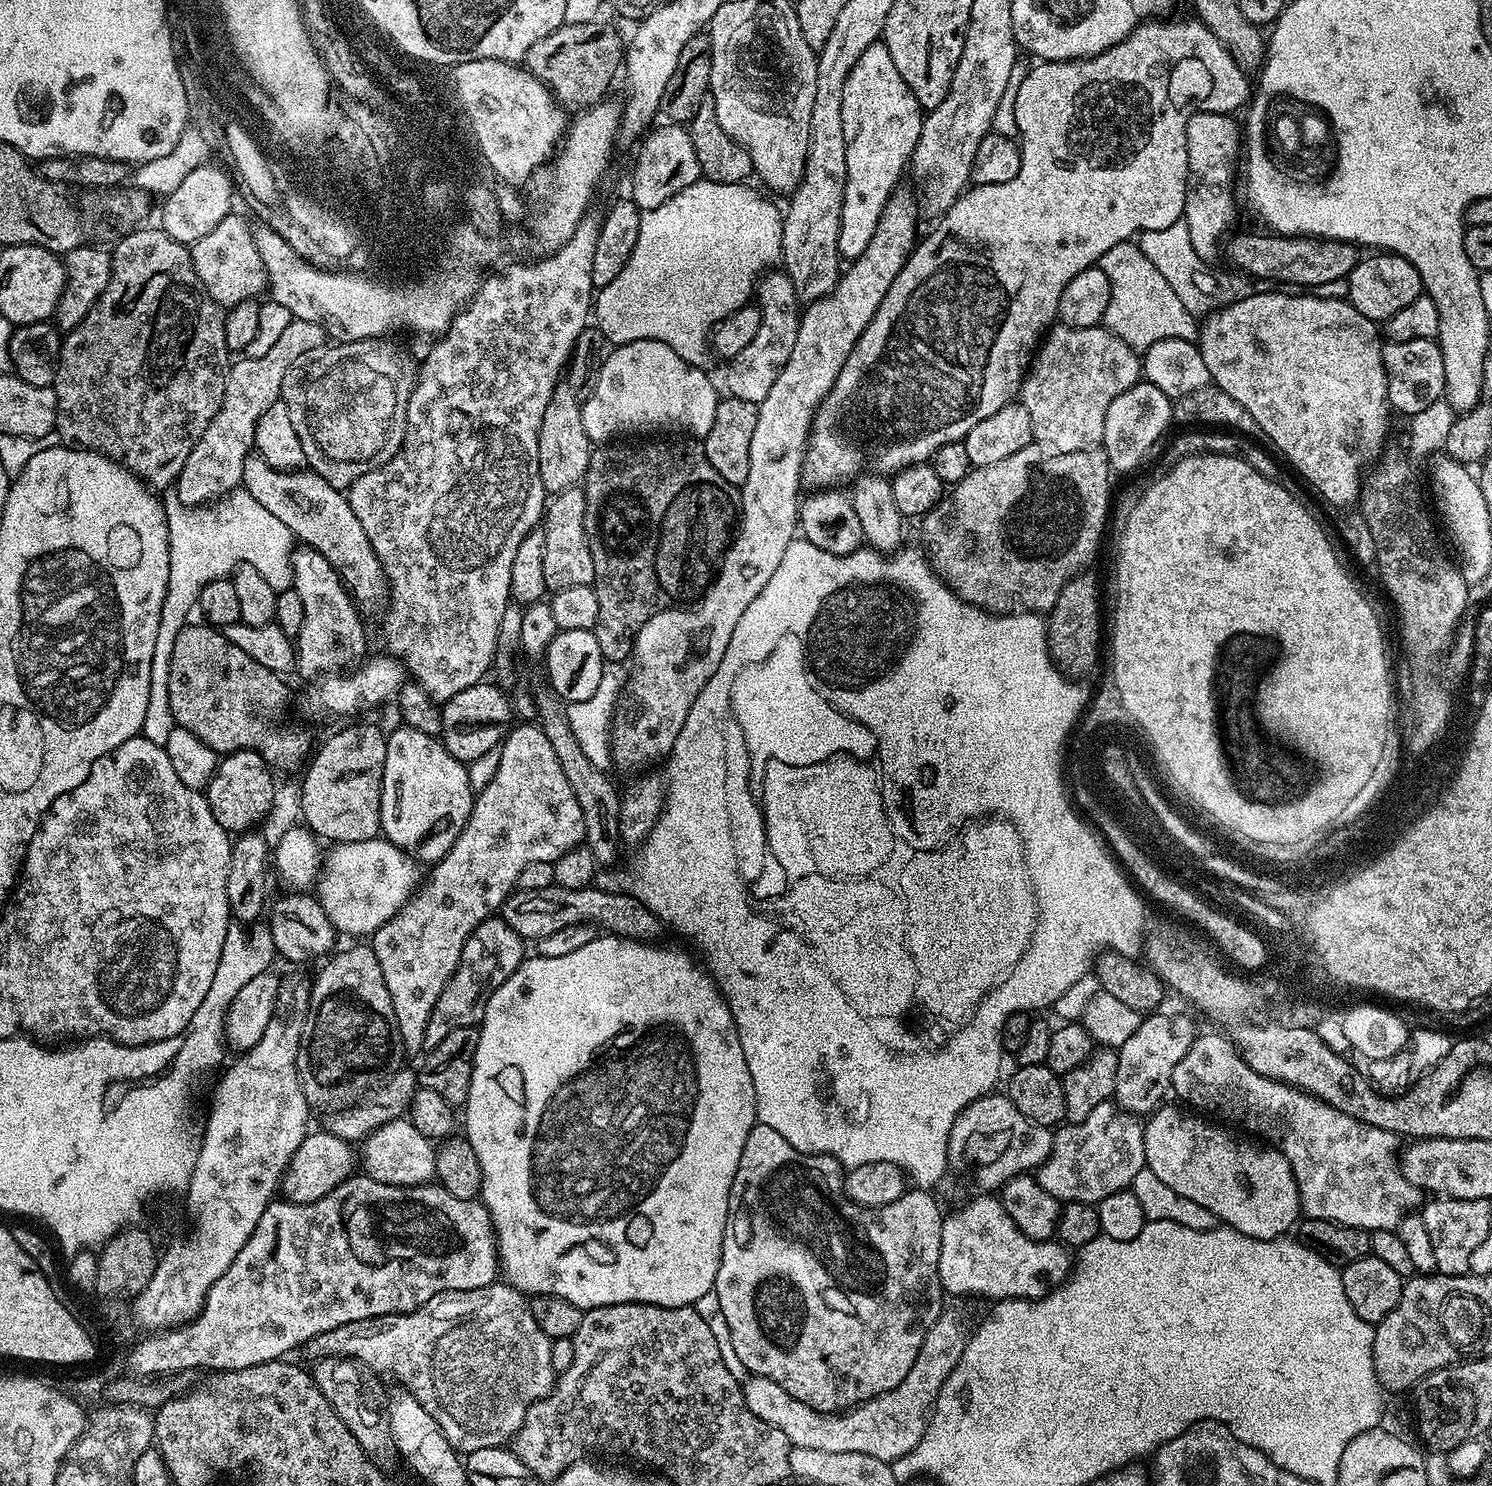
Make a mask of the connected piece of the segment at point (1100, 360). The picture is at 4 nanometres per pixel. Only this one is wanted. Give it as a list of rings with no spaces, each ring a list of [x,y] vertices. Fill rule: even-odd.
[[[1057,323],[1047,329],[1018,396],[1030,414],[1033,437],[1045,449],[1086,452],[1101,447],[1110,404],[1141,380],[1141,357],[1122,338],[1103,326],[1072,328]]]

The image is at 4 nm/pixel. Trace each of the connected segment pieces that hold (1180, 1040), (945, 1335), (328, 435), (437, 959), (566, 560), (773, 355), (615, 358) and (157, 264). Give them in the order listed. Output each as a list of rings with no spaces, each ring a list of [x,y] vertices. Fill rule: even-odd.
[[[1157,1010],[1141,1019],[1138,1030],[1122,1042],[1116,1052],[1118,1058],[1118,1074],[1116,1075],[1115,1103],[1125,1112],[1131,1112],[1137,1118],[1147,1117],[1156,1111],[1169,1095],[1172,1086],[1174,1066],[1182,1062],[1182,1054],[1190,1050],[1196,1041],[1198,1029],[1192,1025],[1188,1016],[1175,1016],[1172,1012]]]
[[[950,1308],[941,1312],[938,1322],[927,1331],[918,1358],[914,1358],[914,1366],[910,1366],[906,1378],[902,1378],[894,1390],[849,1408],[847,1412],[814,1410],[806,1406],[806,1402],[798,1402],[794,1394],[786,1394],[778,1382],[755,1374],[743,1381],[744,1401],[751,1412],[762,1418],[762,1422],[774,1426],[774,1430],[782,1430],[793,1448],[827,1450],[829,1454],[870,1454],[870,1458],[891,1462],[918,1446],[928,1427],[937,1396],[958,1364],[969,1335],[970,1330],[966,1328],[960,1311]]]
[[[377,338],[375,340],[355,340],[345,344],[336,342],[323,350],[317,351],[311,358],[297,363],[289,368],[284,376],[284,381],[280,387],[280,399],[286,402],[286,410],[290,414],[290,422],[294,422],[294,431],[298,434],[298,442],[302,442],[302,452],[304,454],[305,465],[311,471],[317,472],[330,486],[347,490],[358,478],[370,474],[376,468],[382,467],[394,454],[404,445],[404,435],[406,434],[406,410],[408,409],[408,393],[411,392],[414,383],[413,377],[408,377],[408,371],[412,368],[412,360],[400,348],[392,345],[393,341],[388,338]]]
[[[539,723],[520,724],[516,729],[513,727],[504,736],[499,750],[501,761],[498,770],[486,788],[475,793],[468,824],[462,834],[458,834],[452,849],[431,865],[432,874],[428,881],[417,887],[394,918],[390,918],[370,937],[378,966],[382,966],[382,978],[386,978],[386,990],[390,990],[392,995],[394,1018],[402,1034],[404,1051],[408,1054],[419,1053],[424,1048],[426,1022],[430,1022],[434,1002],[438,1002],[446,982],[450,982],[458,966],[466,938],[470,938],[482,921],[503,909],[504,901],[513,895],[512,887],[515,889],[520,883],[522,870],[539,860],[551,864],[562,858],[562,854],[585,843],[582,809]]]
[[[583,487],[567,488],[561,492],[555,493],[547,501],[542,517],[542,531],[546,546],[542,553],[542,578],[544,587],[549,593],[558,590],[566,590],[569,586],[586,586],[594,581],[594,558],[590,554],[588,545],[588,535],[584,519],[586,518],[586,498],[584,497]]]
[[[768,270],[759,277],[755,286],[754,300],[760,309],[760,325],[758,334],[734,357],[731,357],[728,368],[728,396],[737,396],[746,402],[760,405],[770,394],[770,386],[774,386],[778,374],[782,374],[782,366],[786,366],[786,358],[794,350],[794,338],[798,338],[800,318],[802,315],[801,300],[797,298],[794,282],[783,270]]]
[[[634,341],[613,347],[605,355],[596,384],[580,410],[582,426],[589,440],[612,442],[615,436],[628,438],[631,432],[689,432],[692,438],[707,436],[710,426],[714,426],[718,395],[711,378],[704,372],[703,367],[688,364],[670,346],[660,341]]]
[[[136,226],[125,231],[124,236],[117,242],[116,248],[111,249],[112,269],[110,270],[110,282],[106,282],[106,290],[94,302],[90,314],[73,332],[63,337],[60,345],[60,360],[56,363],[56,426],[55,433],[65,445],[77,448],[87,448],[93,452],[100,452],[109,456],[115,464],[122,465],[128,472],[140,477],[149,488],[161,490],[171,489],[176,479],[182,474],[182,466],[186,466],[186,458],[190,458],[190,450],[202,438],[206,426],[218,414],[222,406],[222,398],[226,394],[226,382],[230,367],[230,353],[226,346],[226,326],[224,318],[225,309],[210,298],[208,291],[202,286],[198,274],[192,265],[192,254],[187,244],[179,244],[170,234],[166,234],[159,226]]]

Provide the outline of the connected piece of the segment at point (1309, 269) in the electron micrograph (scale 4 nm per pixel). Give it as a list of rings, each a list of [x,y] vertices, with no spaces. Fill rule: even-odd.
[[[1248,232],[1245,235],[1229,235],[1226,240],[1226,256],[1236,268],[1241,268],[1256,280],[1277,280],[1277,285],[1301,284],[1301,289],[1316,290],[1322,284],[1343,280],[1354,270],[1358,248],[1345,240],[1321,240],[1314,236],[1282,236]]]

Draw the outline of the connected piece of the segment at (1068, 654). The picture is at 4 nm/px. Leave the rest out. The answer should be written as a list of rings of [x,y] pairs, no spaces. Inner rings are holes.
[[[1090,570],[1071,579],[1048,613],[1048,649],[1057,667],[1066,674],[1087,675],[1098,658],[1100,644],[1100,584]]]

